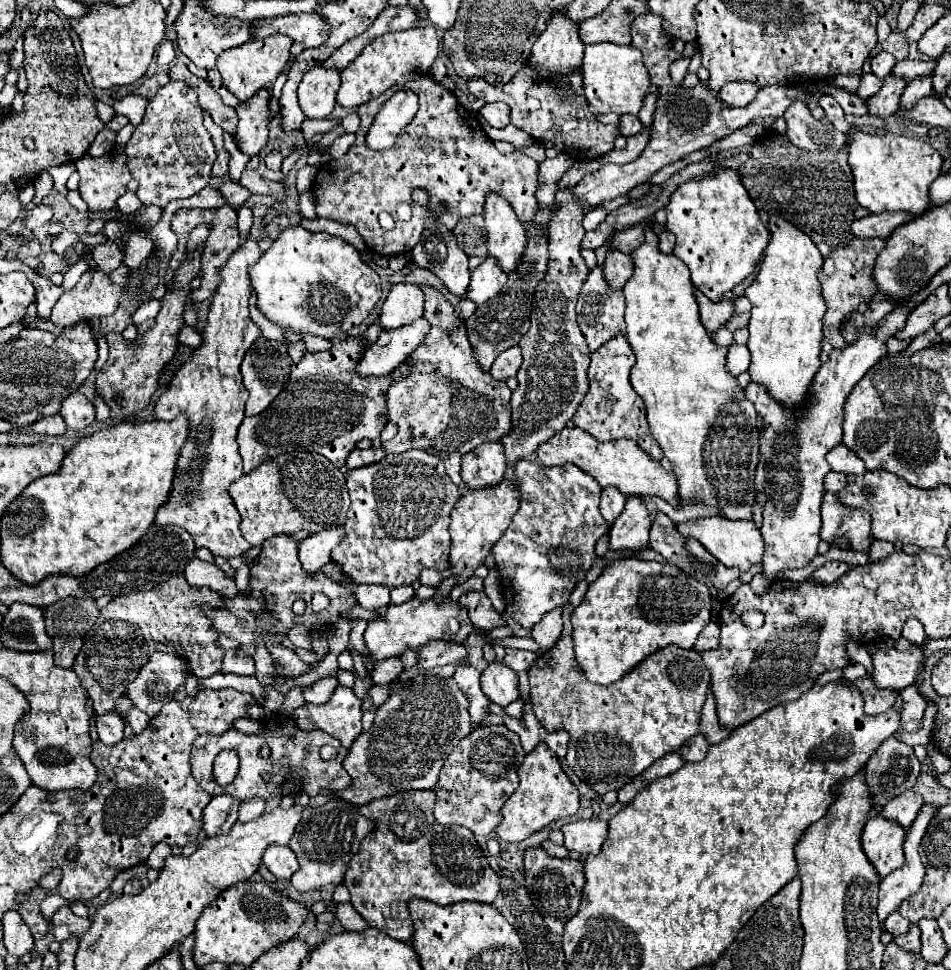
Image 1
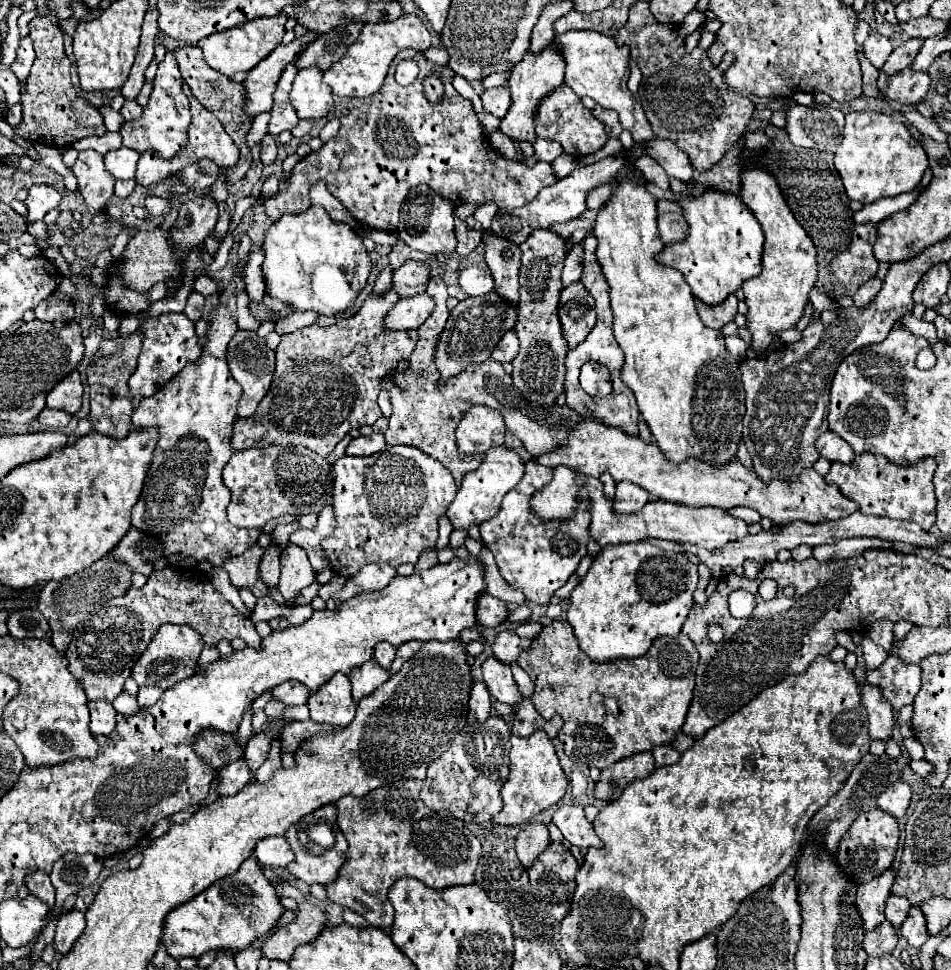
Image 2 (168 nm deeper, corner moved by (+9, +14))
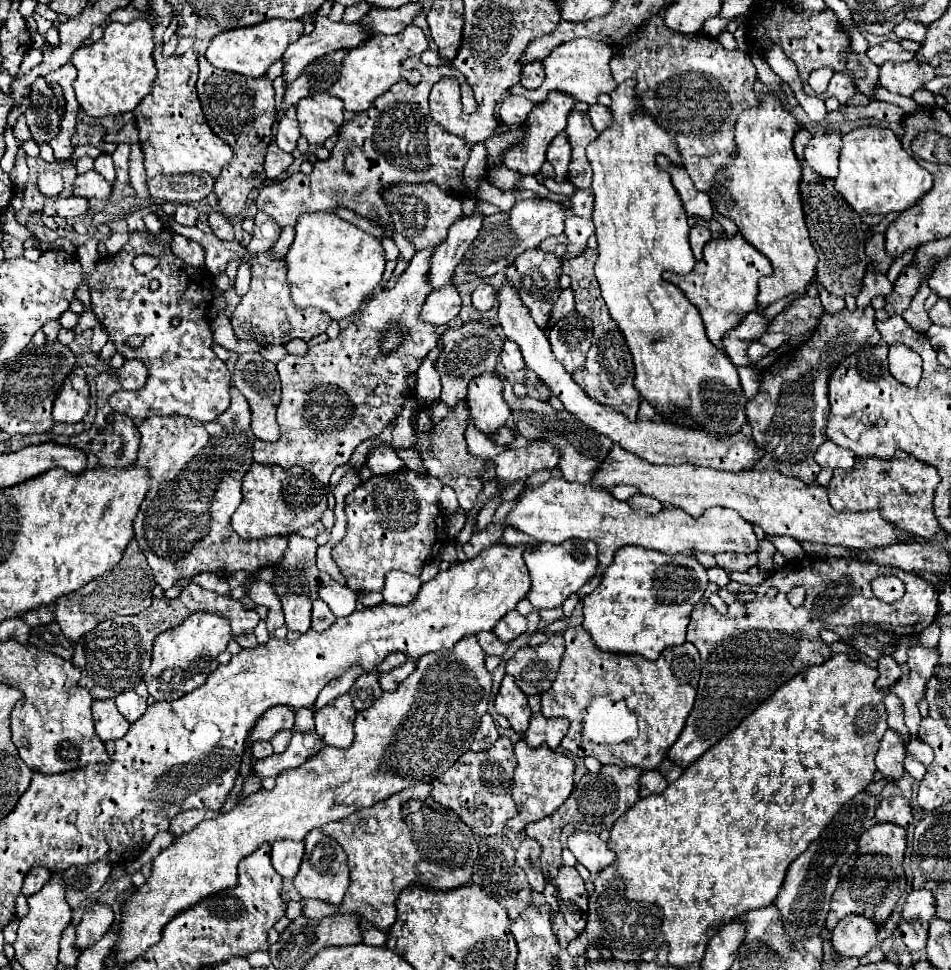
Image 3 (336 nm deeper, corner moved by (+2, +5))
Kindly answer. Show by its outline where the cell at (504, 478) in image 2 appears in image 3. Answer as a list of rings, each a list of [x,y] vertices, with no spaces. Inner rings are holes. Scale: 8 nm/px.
[[[534,439],[524,449],[494,449],[490,445],[490,457],[498,465],[498,481],[518,481],[530,477],[540,469],[552,471],[560,461],[560,451],[546,439]]]

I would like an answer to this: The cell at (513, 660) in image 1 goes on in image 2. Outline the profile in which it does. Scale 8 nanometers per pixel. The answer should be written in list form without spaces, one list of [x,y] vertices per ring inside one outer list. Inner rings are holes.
[[[505,630],[501,632],[495,642],[493,642],[493,654],[505,662],[505,664],[511,664],[517,660],[517,656],[527,650],[531,646],[531,640],[529,638],[519,638],[515,634],[515,630]]]

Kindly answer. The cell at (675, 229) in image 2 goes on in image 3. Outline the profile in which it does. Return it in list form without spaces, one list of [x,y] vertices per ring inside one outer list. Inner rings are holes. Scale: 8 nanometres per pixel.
[[[696,225],[692,227],[690,231],[690,245],[692,245],[692,251],[694,251],[694,257],[700,261],[702,259],[702,249],[704,245],[712,239],[712,231],[708,227],[702,227],[702,225]]]

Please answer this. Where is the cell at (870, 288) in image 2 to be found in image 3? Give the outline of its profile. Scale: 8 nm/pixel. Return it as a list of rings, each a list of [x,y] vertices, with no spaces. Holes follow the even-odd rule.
[[[868,263],[866,275],[862,279],[862,289],[860,289],[858,297],[856,297],[856,305],[860,309],[864,309],[864,307],[870,305],[872,297],[876,297],[876,295],[890,295],[890,293],[892,293],[892,283],[886,279],[884,273],[878,273],[874,269],[874,265]]]

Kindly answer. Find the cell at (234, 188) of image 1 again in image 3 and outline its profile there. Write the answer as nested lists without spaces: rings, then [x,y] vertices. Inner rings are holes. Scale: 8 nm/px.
[[[186,173],[186,175],[156,175],[148,179],[148,193],[154,199],[194,203],[202,201],[214,185],[214,177],[208,173]]]

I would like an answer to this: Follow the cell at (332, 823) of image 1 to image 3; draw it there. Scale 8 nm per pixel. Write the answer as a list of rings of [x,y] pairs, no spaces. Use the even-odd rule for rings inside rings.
[[[318,829],[308,833],[304,843],[306,843],[306,853],[304,853],[298,875],[294,877],[296,891],[302,897],[312,897],[312,899],[326,901],[330,905],[340,905],[342,897],[348,889],[348,877],[350,877],[348,863],[346,863],[346,853],[342,851],[342,847],[336,841],[332,841],[330,837],[324,837]],[[328,851],[332,851],[332,855],[328,855]]]

